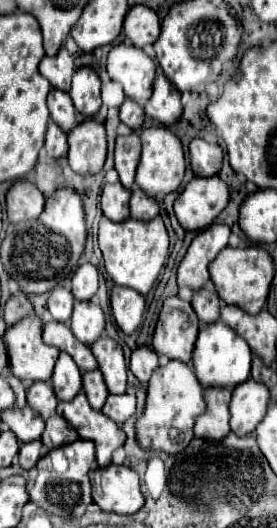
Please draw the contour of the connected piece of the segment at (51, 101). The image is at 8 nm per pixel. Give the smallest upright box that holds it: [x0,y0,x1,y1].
[47,89,75,133]

